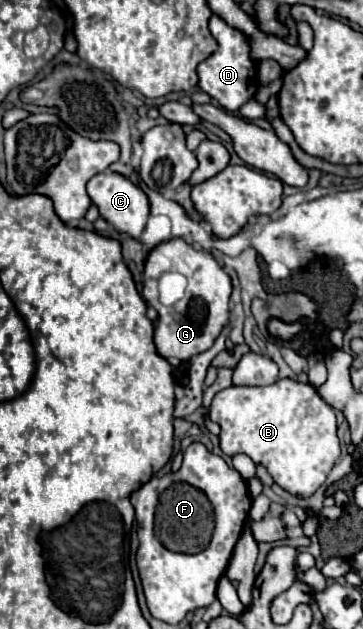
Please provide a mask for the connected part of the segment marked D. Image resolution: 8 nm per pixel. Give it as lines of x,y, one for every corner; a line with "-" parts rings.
218,16
210,18
210,32
218,42
218,50
210,58
200,62
200,66
196,68
198,70
198,86
206,94
210,94
214,100
218,100
222,108
234,112
240,106
244,106
248,100
254,98
254,78
256,78
254,68
256,66
248,58
246,38
238,30
230,28
222,18
218,18

